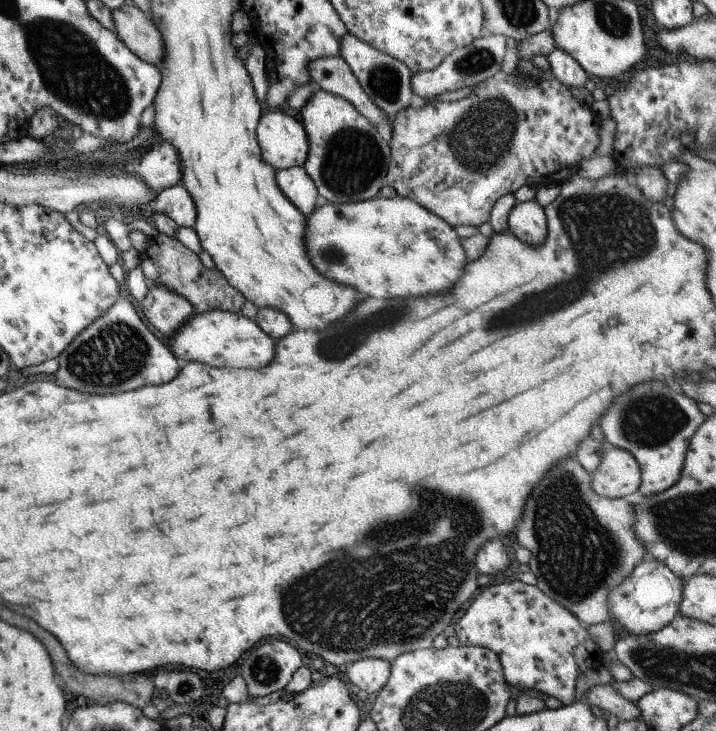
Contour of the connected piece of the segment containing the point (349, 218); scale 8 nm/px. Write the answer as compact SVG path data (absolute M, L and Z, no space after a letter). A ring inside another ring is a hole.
M400 195L387 197L371 197L370 199L359 202L348 203L326 203L323 206L314 208L309 216L305 217L305 252L307 258L311 258L311 264L315 266L315 270L327 278L333 280L337 284L349 286L359 294L365 294L365 298L407 298L407 296L425 296L429 294L437 294L445 288L445 292L453 286L453 282L459 278L459 268L463 270L463 265L467 262L462 246L460 245L460 238L457 236L453 228L446 222L443 222L438 216L423 208L419 203L403 198Z

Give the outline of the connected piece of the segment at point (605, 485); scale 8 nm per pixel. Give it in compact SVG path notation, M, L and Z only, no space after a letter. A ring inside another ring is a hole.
M607 447L600 464L590 475L595 494L608 499L618 499L638 490L640 468L625 449Z

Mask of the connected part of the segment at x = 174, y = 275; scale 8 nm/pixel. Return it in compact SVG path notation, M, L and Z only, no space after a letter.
M163 233L149 238L148 247L141 254L138 265L148 285L162 284L175 291L192 304L195 313L213 309L239 313L245 301L243 295L236 291L219 271L203 267L199 256L185 248L179 240L169 238Z

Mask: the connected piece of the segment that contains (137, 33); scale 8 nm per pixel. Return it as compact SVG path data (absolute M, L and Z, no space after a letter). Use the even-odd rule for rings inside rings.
M122 4L111 11L113 29L117 38L143 62L159 64L163 44L152 20L136 5Z

